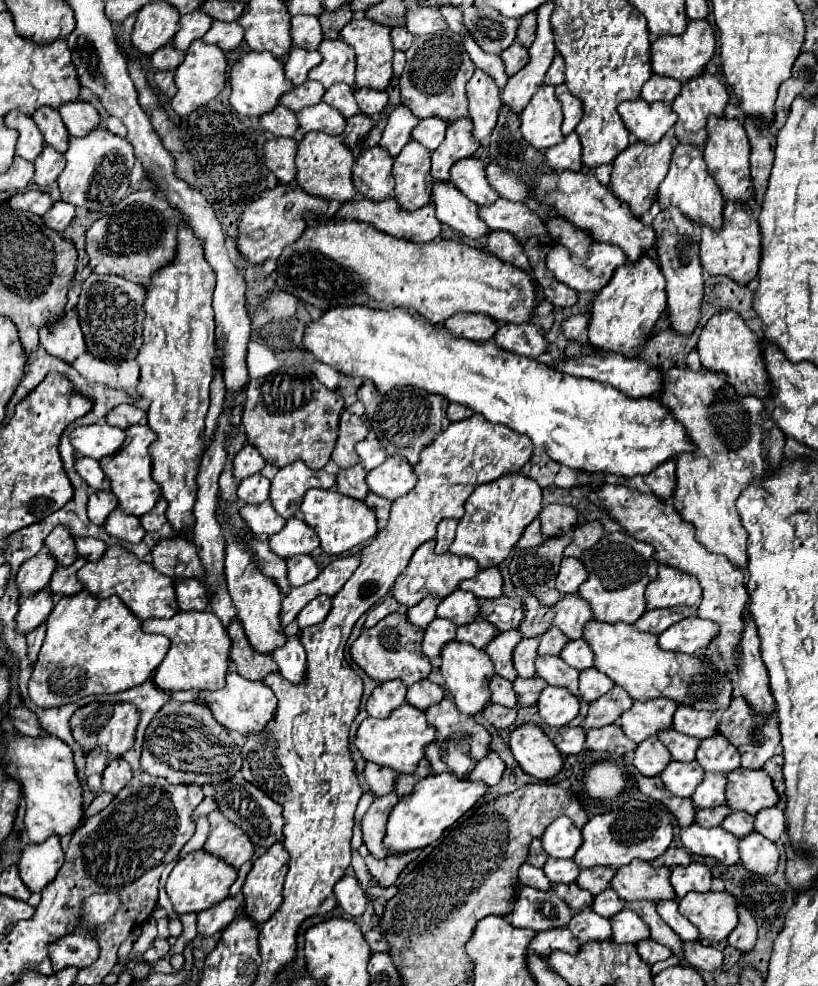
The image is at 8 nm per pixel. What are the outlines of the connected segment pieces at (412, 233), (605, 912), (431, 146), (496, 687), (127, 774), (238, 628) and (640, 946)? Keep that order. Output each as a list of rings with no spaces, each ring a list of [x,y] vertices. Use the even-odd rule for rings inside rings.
[[[387,197],[383,201],[371,201],[371,199],[349,201],[337,213],[337,219],[359,219],[363,223],[369,223],[369,225],[377,227],[379,231],[385,231],[393,237],[405,237],[413,243],[429,243],[429,241],[433,241],[441,235],[441,223],[435,217],[435,207],[431,207],[431,203],[417,209],[417,211],[403,211],[393,197]]]
[[[607,889],[607,891],[599,893],[593,901],[593,911],[599,913],[601,917],[605,917],[605,919],[611,919],[619,911],[623,911],[625,907],[627,907],[627,903],[623,899],[619,899],[613,889]]]
[[[429,117],[429,119],[421,119],[411,135],[429,151],[435,151],[439,143],[445,139],[445,129],[447,129],[447,121],[439,117]]]
[[[493,677],[491,679],[491,701],[505,705],[505,707],[515,707],[517,705],[517,695],[513,691],[513,683],[503,679],[503,677]]]
[[[119,757],[119,759],[111,759],[105,773],[103,773],[103,791],[107,793],[113,793],[117,795],[133,777],[133,771],[131,771],[131,765]]]
[[[237,617],[231,619],[227,631],[233,639],[231,661],[237,665],[237,673],[241,677],[251,679],[251,681],[263,681],[267,677],[267,673],[279,673],[271,655],[261,655],[249,645],[243,625],[239,623]]]
[[[645,939],[645,941],[637,943],[637,951],[639,951],[641,959],[643,959],[645,963],[649,963],[649,965],[653,965],[653,963],[657,963],[657,961],[665,961],[667,957],[673,955],[669,947],[659,945],[659,943],[655,943],[653,939]]]

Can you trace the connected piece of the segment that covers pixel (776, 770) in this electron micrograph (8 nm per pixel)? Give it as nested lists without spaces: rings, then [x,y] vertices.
[[[779,755],[779,757],[769,759],[769,761],[765,763],[763,771],[773,779],[773,785],[775,785],[775,789],[777,789],[779,797],[781,797],[777,805],[779,805],[781,809],[785,809],[785,801],[787,801],[787,797],[785,797],[785,787],[783,787],[783,757]]]

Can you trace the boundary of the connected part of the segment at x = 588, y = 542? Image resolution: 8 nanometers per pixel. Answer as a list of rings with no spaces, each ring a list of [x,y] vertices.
[[[599,521],[583,523],[573,529],[573,543],[565,549],[565,557],[583,557],[583,551],[589,551],[603,537],[603,525]]]

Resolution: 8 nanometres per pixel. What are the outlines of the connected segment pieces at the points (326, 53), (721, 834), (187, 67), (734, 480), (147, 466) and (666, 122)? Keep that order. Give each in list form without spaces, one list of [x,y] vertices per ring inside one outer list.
[[[325,39],[319,45],[319,53],[323,55],[323,63],[311,69],[308,78],[321,81],[327,87],[343,81],[355,87],[355,51],[343,39],[329,41]]]
[[[693,823],[691,827],[681,831],[681,841],[683,847],[687,847],[693,855],[713,857],[723,865],[739,863],[739,839],[723,831],[723,827],[705,829]]]
[[[195,41],[191,43],[191,47],[187,49],[187,55],[183,59],[183,63],[175,69],[175,83],[177,83],[177,95],[171,101],[173,111],[179,117],[187,117],[189,113],[193,113],[197,107],[209,103],[211,99],[215,99],[227,81],[227,57],[225,53],[215,47],[215,45],[207,45],[205,41]]]
[[[669,369],[663,371],[663,375],[665,387],[659,401],[689,429],[687,433],[697,449],[693,453],[679,455],[677,477],[675,461],[671,459],[643,479],[659,499],[673,497],[675,509],[685,521],[695,525],[697,539],[707,547],[707,551],[723,553],[735,567],[745,569],[747,533],[741,525],[735,503],[749,483],[761,477],[765,479],[769,473],[779,469],[779,463],[783,461],[785,433],[769,419],[761,399],[737,397],[733,387],[725,383],[723,375],[715,375],[705,369],[699,373],[691,369]]]
[[[133,425],[125,433],[129,435],[127,443],[115,455],[103,457],[101,459],[101,469],[105,471],[105,475],[111,481],[111,491],[117,495],[119,507],[129,515],[141,517],[147,511],[151,511],[151,507],[155,507],[155,503],[161,497],[161,489],[151,477],[153,465],[151,465],[149,445],[155,441],[155,433],[147,425]]]
[[[645,99],[623,101],[617,107],[625,127],[643,143],[657,143],[677,121],[667,103],[647,103]]]

